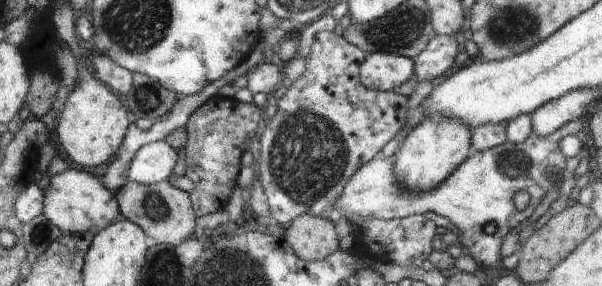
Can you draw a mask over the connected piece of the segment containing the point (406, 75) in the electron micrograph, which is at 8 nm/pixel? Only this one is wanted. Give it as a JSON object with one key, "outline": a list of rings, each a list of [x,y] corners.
{"outline":[[[375,51],[363,59],[360,81],[376,91],[392,91],[414,75],[414,59]]]}

